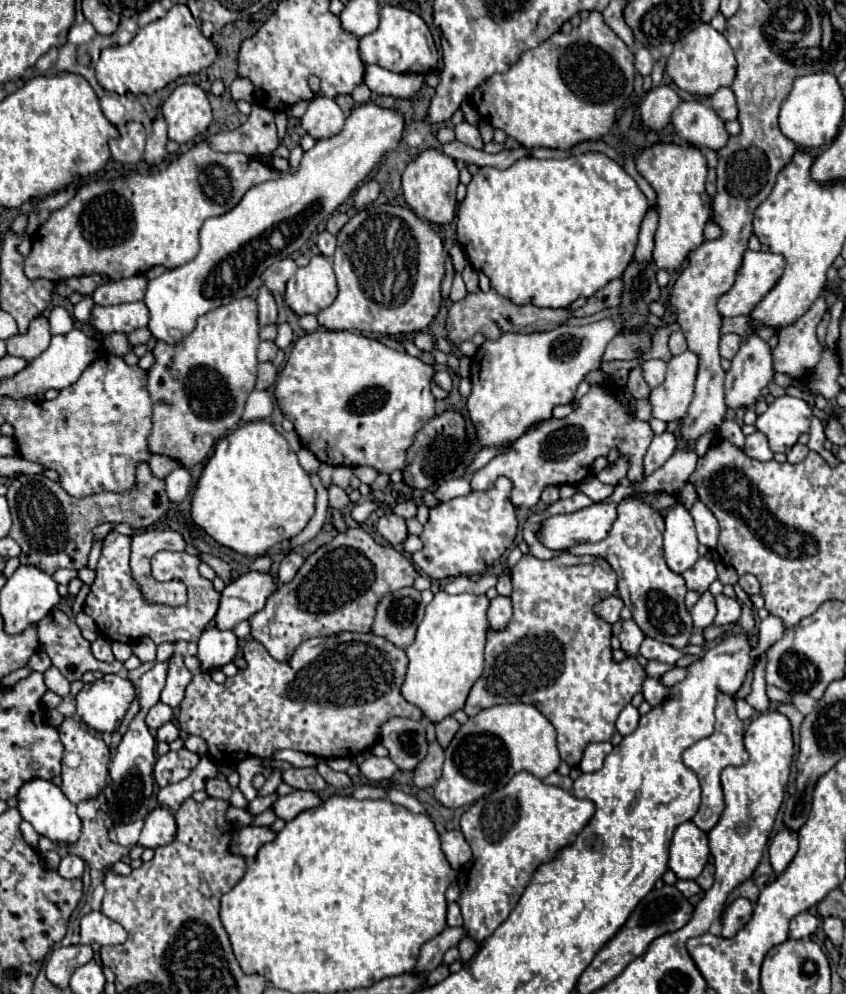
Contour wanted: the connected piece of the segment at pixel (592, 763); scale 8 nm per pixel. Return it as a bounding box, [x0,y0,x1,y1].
[579,742,613,772]

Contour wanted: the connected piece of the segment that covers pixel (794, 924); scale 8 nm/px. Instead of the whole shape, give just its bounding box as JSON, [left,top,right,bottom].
[789,912,819,938]

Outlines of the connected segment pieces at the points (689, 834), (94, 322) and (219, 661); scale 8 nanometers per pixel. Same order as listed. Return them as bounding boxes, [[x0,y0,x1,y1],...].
[[669,822,709,880],[91,302,149,334],[197,628,237,670]]

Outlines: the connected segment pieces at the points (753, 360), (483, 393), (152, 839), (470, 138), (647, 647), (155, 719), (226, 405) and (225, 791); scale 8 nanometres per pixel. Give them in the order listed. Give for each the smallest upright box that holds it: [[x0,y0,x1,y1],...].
[[725,334,773,410],[467,318,619,446],[139,806,175,848],[455,122,483,150],[639,638,701,664],[145,702,173,730],[147,298,259,468],[205,778,231,800]]

